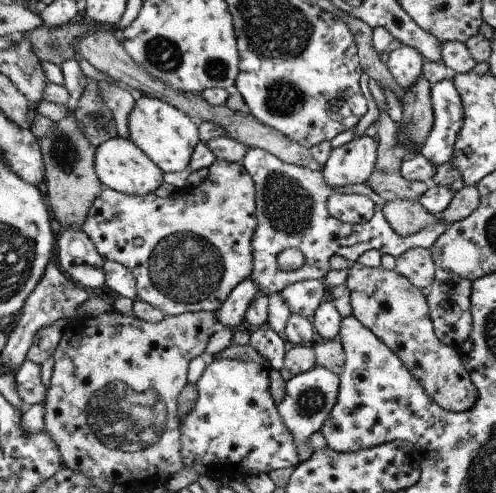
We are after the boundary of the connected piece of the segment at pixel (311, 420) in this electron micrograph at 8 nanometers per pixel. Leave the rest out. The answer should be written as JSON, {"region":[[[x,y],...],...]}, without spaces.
{"region":[[[320,365],[302,374],[294,375],[285,382],[284,398],[277,404],[277,411],[289,434],[292,435],[300,462],[312,456],[312,445],[308,443],[308,440],[326,422],[332,407],[336,404],[339,392],[339,376]]]}

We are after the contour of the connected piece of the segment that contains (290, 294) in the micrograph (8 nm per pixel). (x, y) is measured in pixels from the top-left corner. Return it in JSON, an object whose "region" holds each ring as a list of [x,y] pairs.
{"region":[[[310,279],[285,286],[281,290],[281,297],[291,315],[302,315],[310,319],[320,306],[324,291],[326,288],[321,280]]]}

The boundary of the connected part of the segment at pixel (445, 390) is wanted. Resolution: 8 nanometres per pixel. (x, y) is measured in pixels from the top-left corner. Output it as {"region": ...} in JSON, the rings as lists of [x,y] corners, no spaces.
{"region":[[[356,261],[349,268],[345,285],[350,291],[352,315],[399,356],[440,408],[452,412],[472,408],[476,402],[476,388],[471,376],[464,368],[459,351],[442,344],[436,336],[426,297],[411,280],[395,270],[367,267]]]}

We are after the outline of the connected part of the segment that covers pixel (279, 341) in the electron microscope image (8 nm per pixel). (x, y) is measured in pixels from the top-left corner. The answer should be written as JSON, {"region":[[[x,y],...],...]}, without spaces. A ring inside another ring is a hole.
{"region":[[[271,328],[251,330],[249,338],[251,345],[264,359],[270,363],[269,368],[279,371],[284,366],[285,345],[283,339]]]}

